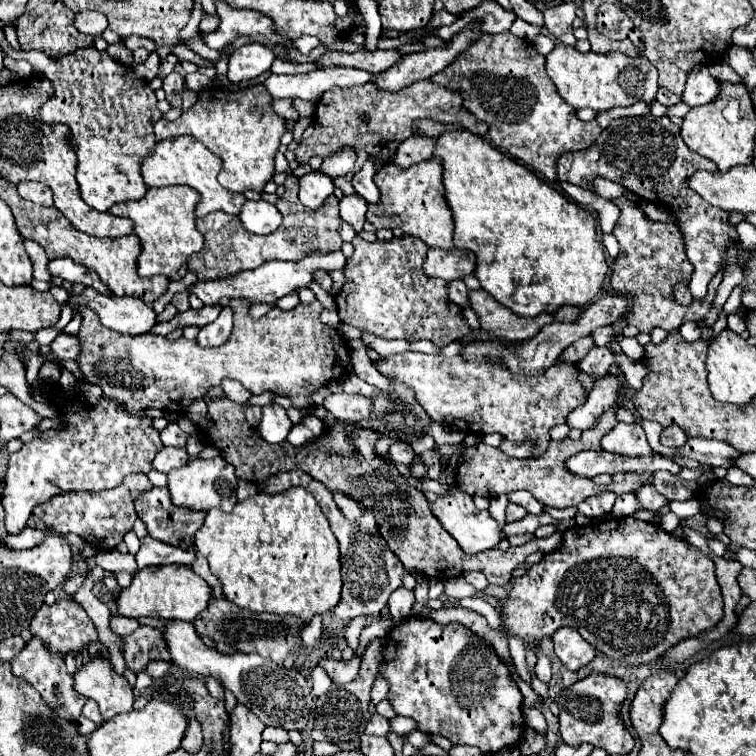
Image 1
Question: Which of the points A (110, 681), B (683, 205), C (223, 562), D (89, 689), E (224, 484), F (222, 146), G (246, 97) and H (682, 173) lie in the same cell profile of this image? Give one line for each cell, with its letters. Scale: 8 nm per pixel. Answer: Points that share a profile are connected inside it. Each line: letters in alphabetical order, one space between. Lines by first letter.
A D
B H
C
E
F G

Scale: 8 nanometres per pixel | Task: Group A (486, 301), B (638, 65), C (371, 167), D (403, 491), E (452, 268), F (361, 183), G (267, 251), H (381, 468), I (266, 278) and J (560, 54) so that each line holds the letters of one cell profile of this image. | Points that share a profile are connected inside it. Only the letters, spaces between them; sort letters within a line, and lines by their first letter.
A
B J
C F
D H
E
G
I

